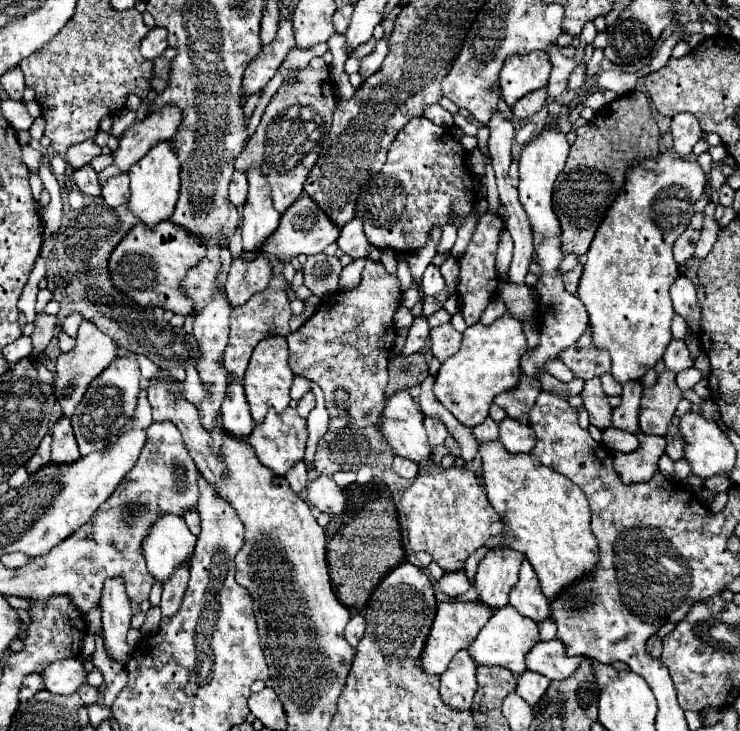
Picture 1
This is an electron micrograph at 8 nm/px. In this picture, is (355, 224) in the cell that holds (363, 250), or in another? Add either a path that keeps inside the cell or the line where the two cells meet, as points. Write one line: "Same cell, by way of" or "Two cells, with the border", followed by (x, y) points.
Same cell, by way of (357, 237)

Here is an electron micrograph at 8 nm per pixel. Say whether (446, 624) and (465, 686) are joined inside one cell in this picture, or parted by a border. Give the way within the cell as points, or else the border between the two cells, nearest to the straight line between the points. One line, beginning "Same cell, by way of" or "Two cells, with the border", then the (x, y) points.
Two cells, with the border (440, 677), (449, 667), (449, 662), (451, 662), (453, 656), (466, 649)

